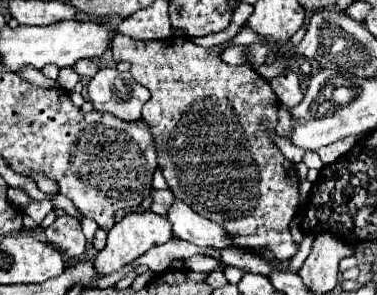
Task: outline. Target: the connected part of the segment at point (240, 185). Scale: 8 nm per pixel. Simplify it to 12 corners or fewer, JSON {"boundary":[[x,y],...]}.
{"boundary":[[115,36],[173,194],[245,250],[299,248],[279,102],[183,36]]}

